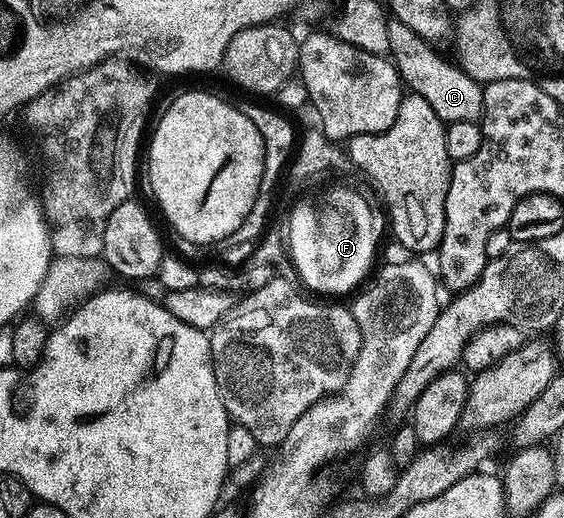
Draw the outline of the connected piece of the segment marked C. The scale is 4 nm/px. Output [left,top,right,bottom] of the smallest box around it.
[387,18,484,123]

